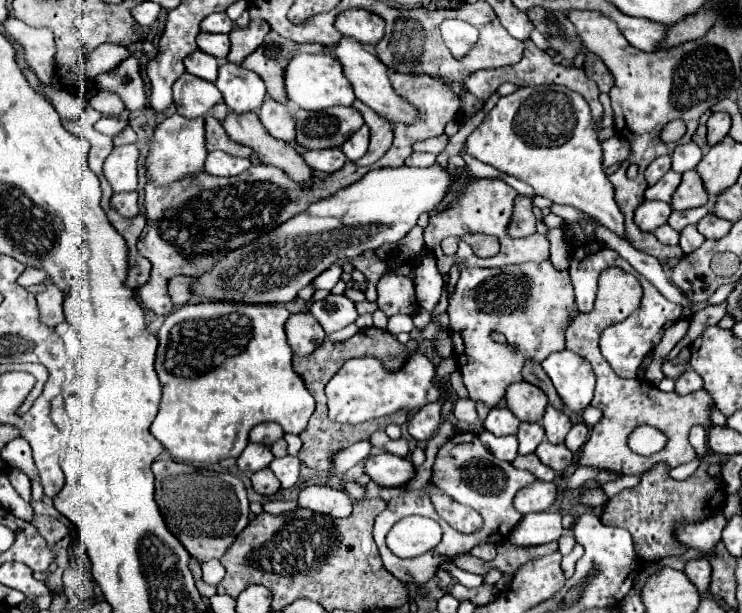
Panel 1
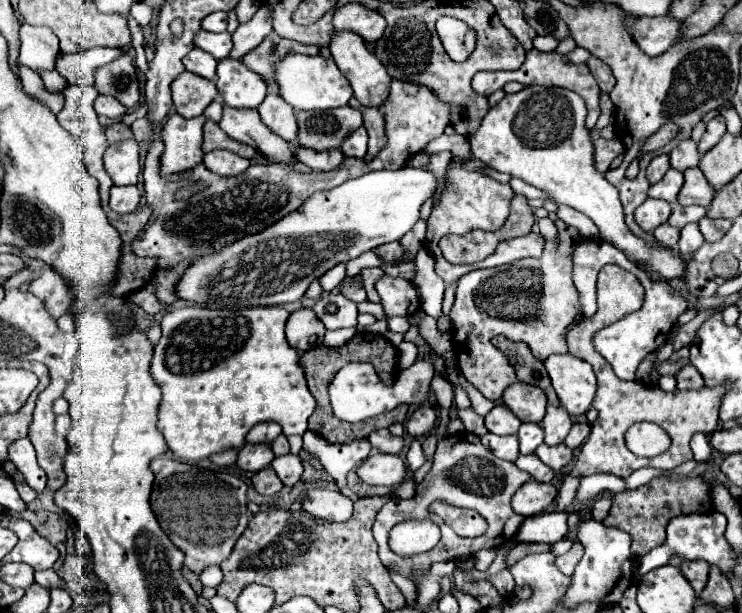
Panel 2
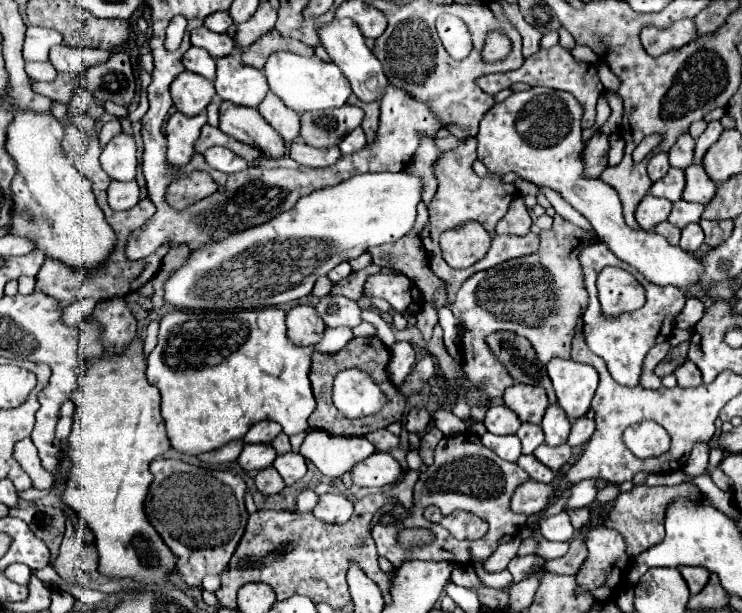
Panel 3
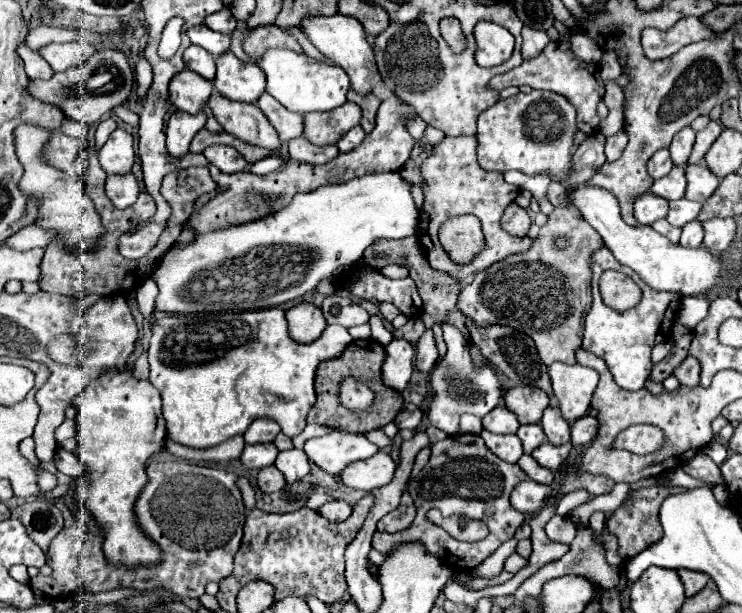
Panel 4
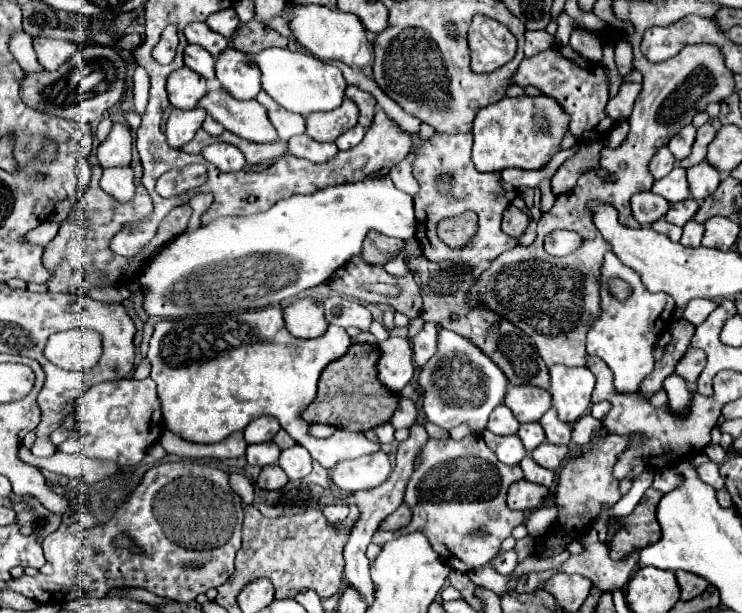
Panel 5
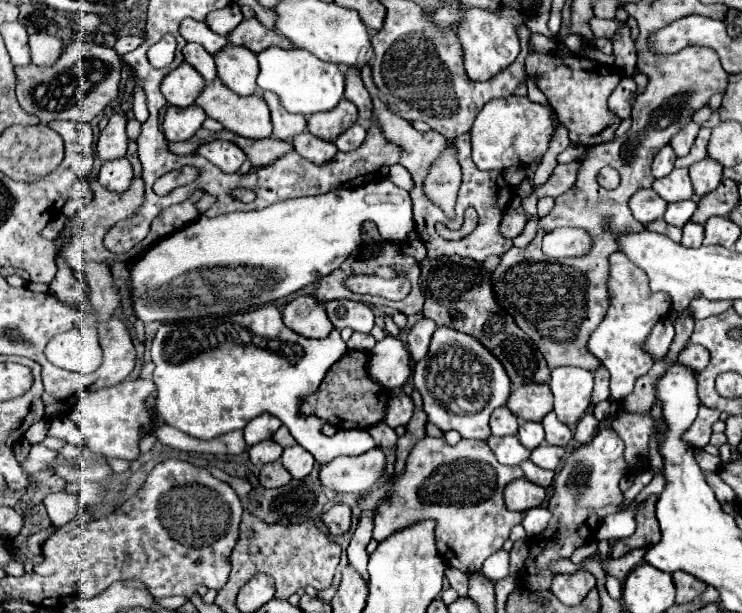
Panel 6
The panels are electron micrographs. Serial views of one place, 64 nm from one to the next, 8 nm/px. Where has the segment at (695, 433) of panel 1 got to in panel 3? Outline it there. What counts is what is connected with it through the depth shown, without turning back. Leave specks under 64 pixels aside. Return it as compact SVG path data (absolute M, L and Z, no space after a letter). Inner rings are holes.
M696 444L696 446L692 448L690 460L688 460L684 472L686 472L688 476L702 476L702 474L708 474L708 476L710 476L710 466L708 466L708 444Z

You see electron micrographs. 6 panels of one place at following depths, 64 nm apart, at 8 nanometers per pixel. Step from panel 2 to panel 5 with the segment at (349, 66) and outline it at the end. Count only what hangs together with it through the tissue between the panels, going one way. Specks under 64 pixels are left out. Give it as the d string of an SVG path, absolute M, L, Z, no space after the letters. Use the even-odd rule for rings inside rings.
M294 4L290 10L288 28L294 34L294 40L320 60L340 60L352 68L368 68L374 62L372 44L368 42L366 28L358 16L320 4Z

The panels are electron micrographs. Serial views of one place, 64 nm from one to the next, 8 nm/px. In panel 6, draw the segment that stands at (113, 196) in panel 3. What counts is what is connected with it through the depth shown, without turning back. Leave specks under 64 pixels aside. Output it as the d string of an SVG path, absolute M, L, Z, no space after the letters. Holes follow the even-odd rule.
M126 158L104 162L98 174L98 182L112 192L128 190L130 180L132 180L132 166Z

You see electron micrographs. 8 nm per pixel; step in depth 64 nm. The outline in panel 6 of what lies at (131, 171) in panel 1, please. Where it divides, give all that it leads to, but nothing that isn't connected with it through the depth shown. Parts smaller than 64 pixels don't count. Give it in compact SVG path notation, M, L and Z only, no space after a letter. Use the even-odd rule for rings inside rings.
M116 112L110 116L108 126L100 130L98 142L96 142L96 152L102 162L122 158L126 154L128 138L126 138L126 116Z

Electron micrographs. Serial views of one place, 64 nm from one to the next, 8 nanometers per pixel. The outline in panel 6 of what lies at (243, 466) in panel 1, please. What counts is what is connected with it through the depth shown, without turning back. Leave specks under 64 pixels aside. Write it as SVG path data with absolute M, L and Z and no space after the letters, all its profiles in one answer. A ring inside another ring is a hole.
M264 440L256 446L252 446L248 450L248 454L250 454L252 464L262 466L262 464L268 464L268 462L276 462L282 456L282 446L276 444L274 440Z

